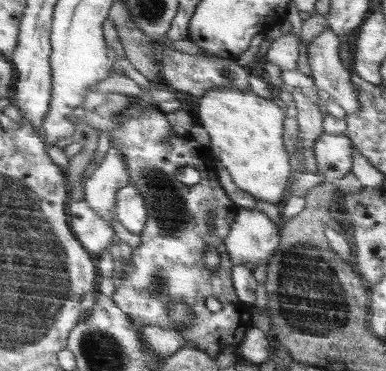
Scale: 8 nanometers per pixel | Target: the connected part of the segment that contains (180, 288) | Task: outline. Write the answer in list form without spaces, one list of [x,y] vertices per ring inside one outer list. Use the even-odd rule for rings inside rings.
[[[134,98],[130,107],[138,111],[137,117],[121,119],[125,111],[110,117],[101,117],[94,111],[80,114],[83,127],[96,130],[98,135],[102,132],[110,135],[110,148],[116,149],[124,157],[124,165],[130,175],[129,184],[134,185],[144,197],[147,221],[139,233],[141,244],[133,249],[131,268],[115,288],[113,300],[138,328],[156,325],[160,329],[176,329],[168,315],[168,306],[182,300],[194,310],[194,319],[188,327],[178,329],[178,333],[184,333],[185,339],[199,348],[218,345],[220,353],[228,349],[237,355],[237,349],[246,335],[246,327],[252,327],[253,319],[250,303],[240,301],[236,295],[232,281],[235,265],[225,245],[240,208],[226,197],[218,183],[216,167],[208,157],[210,147],[200,145],[198,137],[179,136],[178,129],[174,129],[174,121],[170,121],[170,113],[166,113],[162,105],[148,105]],[[162,139],[169,141],[169,145],[162,145]],[[186,165],[200,172],[199,183],[185,185],[176,179],[176,169]],[[210,221],[212,232],[208,232]],[[206,246],[216,248],[220,254],[220,267],[216,269],[216,275],[204,265],[202,254]],[[208,295],[220,301],[220,311],[212,312],[206,307]]]

